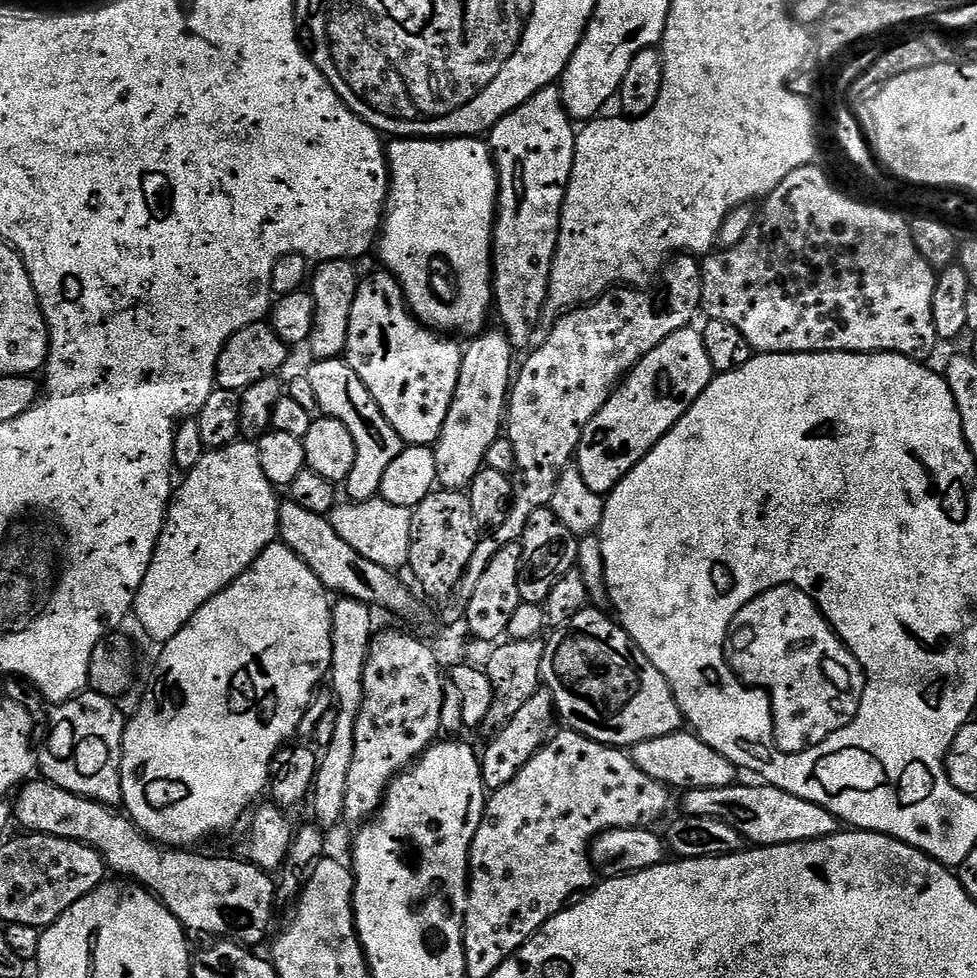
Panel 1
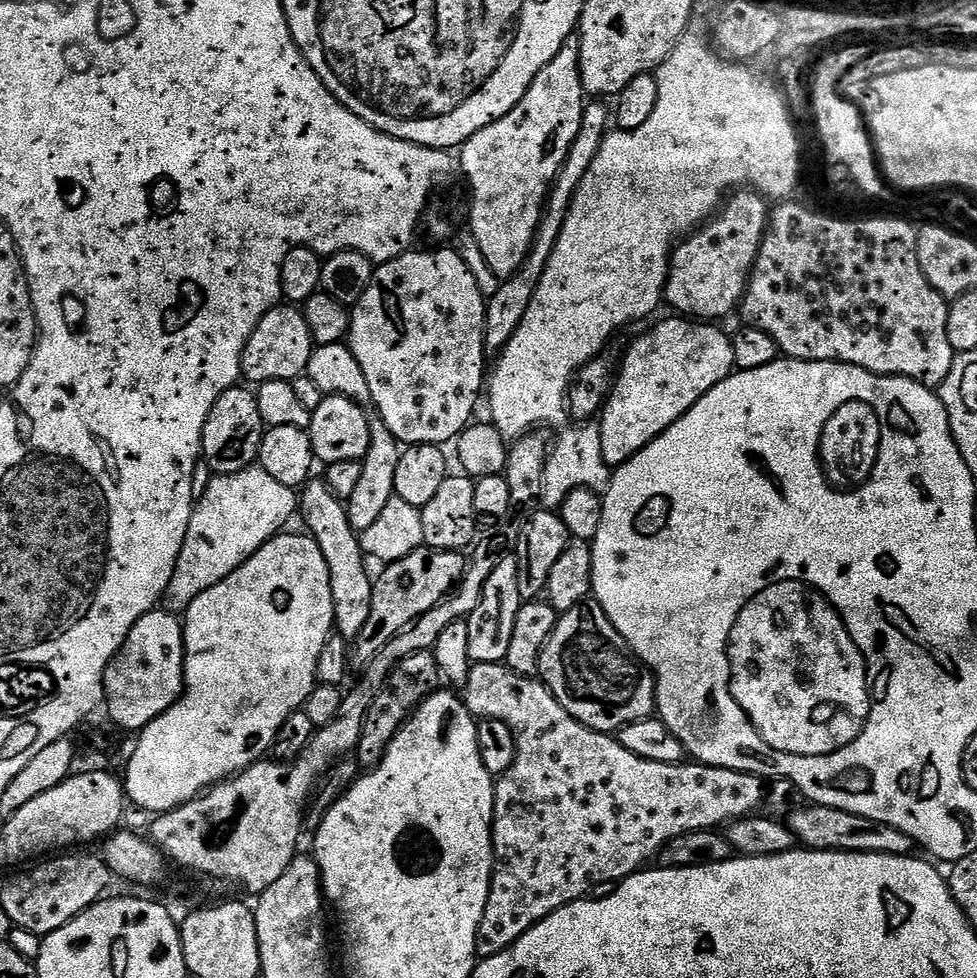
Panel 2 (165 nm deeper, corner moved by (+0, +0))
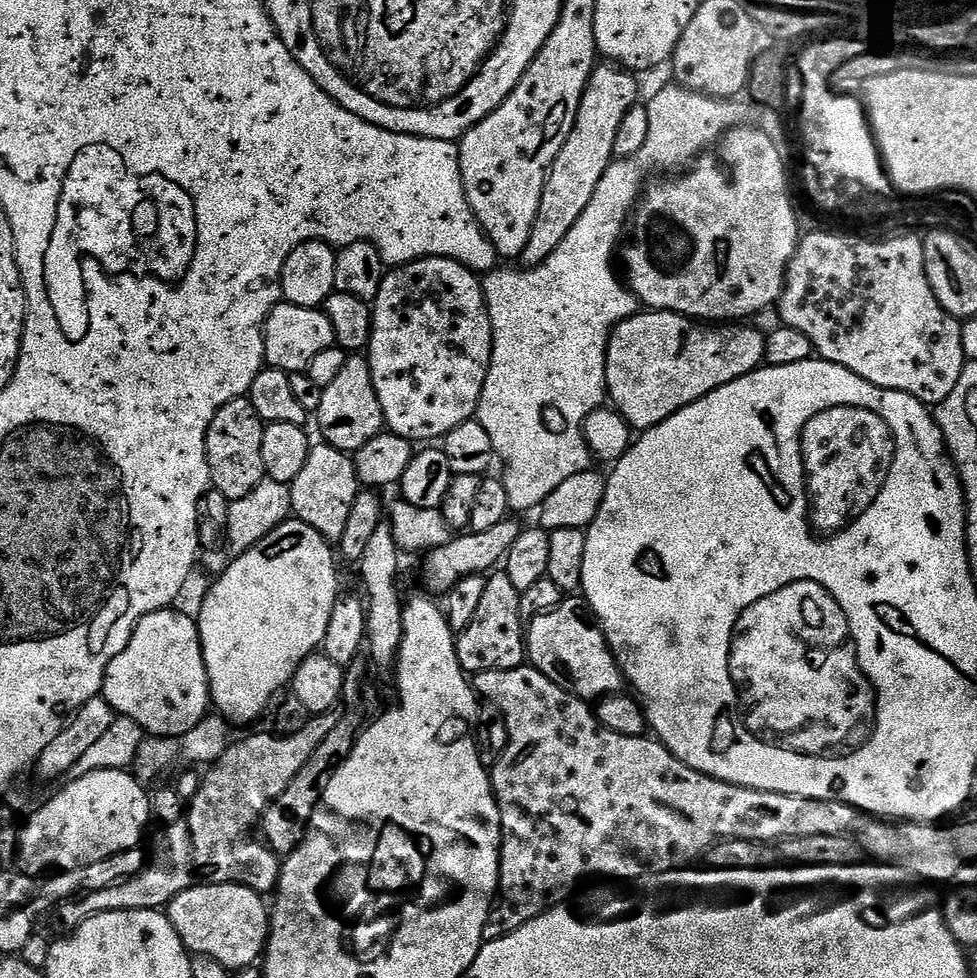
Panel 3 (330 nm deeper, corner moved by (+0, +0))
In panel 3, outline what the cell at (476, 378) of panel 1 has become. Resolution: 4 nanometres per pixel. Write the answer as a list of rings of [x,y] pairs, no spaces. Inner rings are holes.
[[[598,66],[593,70],[588,85],[584,87],[574,126],[562,150],[558,150],[558,158],[554,158],[548,171],[546,186],[542,190],[542,202],[538,204],[538,218],[534,218],[534,230],[530,230],[526,250],[522,250],[519,257],[525,269],[531,270],[537,268],[542,262],[546,262],[546,258],[550,258],[550,254],[554,254],[554,250],[562,246],[574,222],[582,218],[582,210],[590,206],[590,198],[594,198],[594,190],[598,190],[598,182],[602,182],[602,174],[606,174],[606,170],[614,162],[614,138],[618,135],[618,126],[622,126],[622,118],[626,118],[628,111],[638,103],[636,80],[637,77],[633,73],[619,66]]]

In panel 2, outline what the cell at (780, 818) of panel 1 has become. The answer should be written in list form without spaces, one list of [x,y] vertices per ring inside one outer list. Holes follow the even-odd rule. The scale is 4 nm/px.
[[[825,804],[807,807],[797,807],[786,820],[789,830],[805,849],[814,852],[869,852],[895,856],[906,856],[913,851],[912,839],[902,834],[902,830],[894,830],[894,826],[874,822],[870,818],[862,818],[858,814],[850,814],[846,810],[838,810]]]

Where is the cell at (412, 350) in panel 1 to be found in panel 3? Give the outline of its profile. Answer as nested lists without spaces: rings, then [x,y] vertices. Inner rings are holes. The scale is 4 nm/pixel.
[[[425,256],[422,260],[393,267],[387,273],[375,301],[371,305],[371,310],[372,333],[366,349],[366,359],[370,366],[370,374],[374,378],[374,390],[378,394],[378,402],[382,406],[387,431],[413,442],[419,442],[419,440],[436,442],[448,436],[450,430],[454,430],[454,426],[462,426],[462,422],[473,419],[482,398],[482,386],[486,382],[486,374],[490,370],[490,358],[492,357],[492,323],[484,301],[484,286],[481,277],[466,266],[462,266],[457,260],[448,260],[444,256]]]

